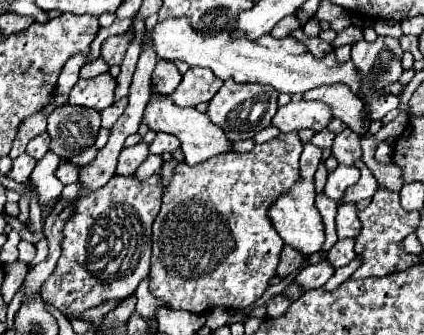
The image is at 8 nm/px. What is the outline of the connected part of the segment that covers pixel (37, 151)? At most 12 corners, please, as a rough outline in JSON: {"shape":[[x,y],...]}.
{"shape":[[44,132],[28,142],[26,154],[40,160],[48,152],[50,136]]}

